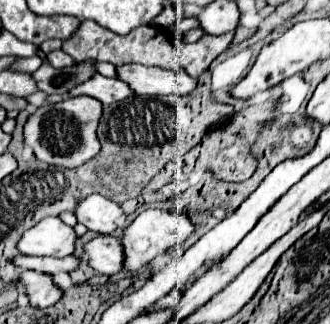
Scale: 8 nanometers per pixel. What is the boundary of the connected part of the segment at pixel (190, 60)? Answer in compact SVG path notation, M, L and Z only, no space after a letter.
M81 20L79 28L73 32L73 36L69 40L63 42L63 52L71 54L71 58L75 58L75 62L85 62L87 58L91 60L97 60L97 62L109 62L109 64L129 64L129 62L135 62L135 64L143 64L143 66L157 66L157 68L167 68L167 70L185 70L189 76L197 78L201 76L209 64L227 48L227 44L233 40L233 32L227 32L223 36L203 36L199 38L197 42L193 44L179 44L177 48L175 46L169 46L169 36L165 30L159 30L159 28L153 28L153 26L139 26L135 30L131 30L127 36L119 36L119 34L113 34L111 30L105 30L103 26L91 22L91 20Z

